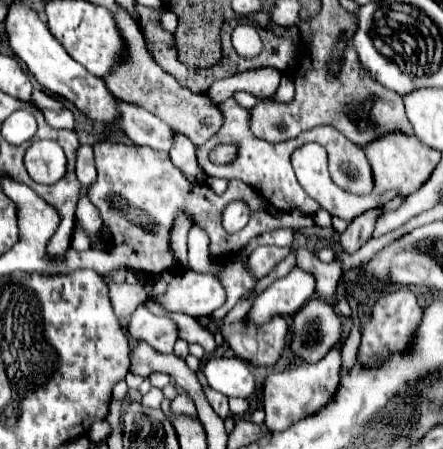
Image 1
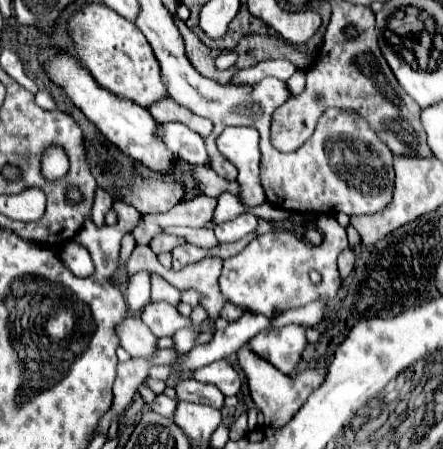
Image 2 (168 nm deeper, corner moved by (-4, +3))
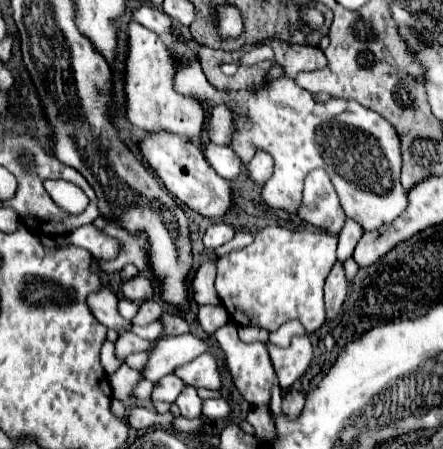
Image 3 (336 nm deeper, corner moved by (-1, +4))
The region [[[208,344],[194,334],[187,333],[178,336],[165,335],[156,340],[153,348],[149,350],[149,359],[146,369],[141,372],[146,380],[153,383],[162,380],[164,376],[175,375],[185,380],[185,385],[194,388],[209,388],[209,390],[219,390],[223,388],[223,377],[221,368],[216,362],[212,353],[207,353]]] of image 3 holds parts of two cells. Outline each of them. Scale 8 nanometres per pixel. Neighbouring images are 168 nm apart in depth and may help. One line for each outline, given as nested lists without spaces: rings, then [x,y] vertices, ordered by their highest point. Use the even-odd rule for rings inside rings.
[[[191,333],[162,336],[149,350],[148,364],[141,373],[146,380],[157,383],[164,376],[175,375],[178,368],[207,353],[208,348],[204,340]]]
[[[212,353],[201,354],[189,364],[184,364],[177,369],[175,376],[185,380],[185,385],[194,386],[196,389],[221,391],[223,388],[221,368]]]

